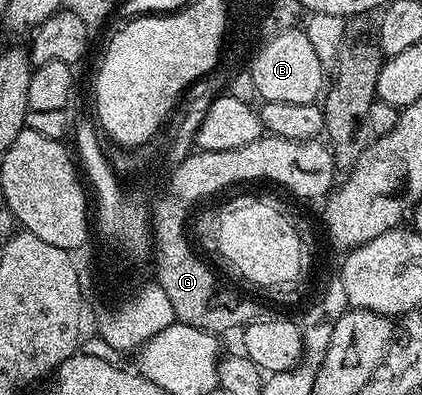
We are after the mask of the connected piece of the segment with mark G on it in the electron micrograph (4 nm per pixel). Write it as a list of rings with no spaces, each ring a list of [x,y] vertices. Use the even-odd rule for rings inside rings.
[[[154,201],[152,207],[152,237],[154,242],[153,269],[155,268],[155,282],[166,291],[170,299],[174,319],[189,326],[203,324],[203,304],[207,300],[211,278],[209,273],[213,268],[206,263],[202,255],[191,250],[190,245],[183,242],[181,236],[181,222],[183,222],[183,208],[175,202]]]

